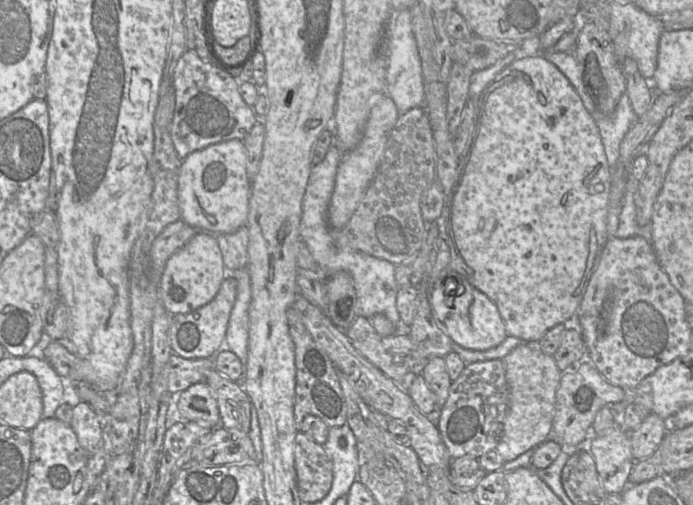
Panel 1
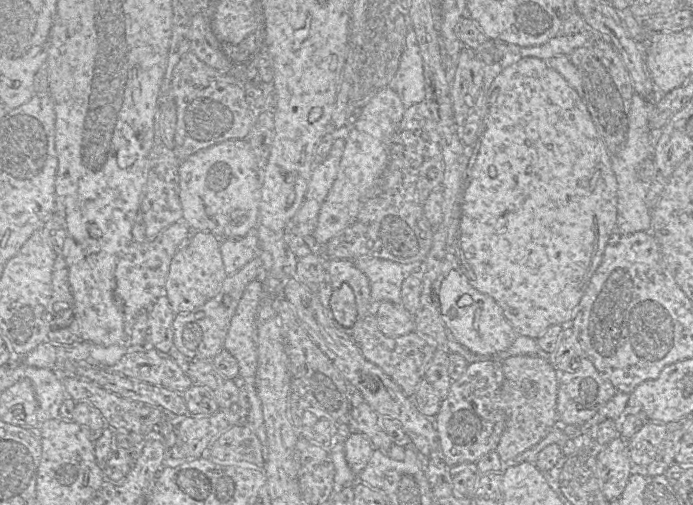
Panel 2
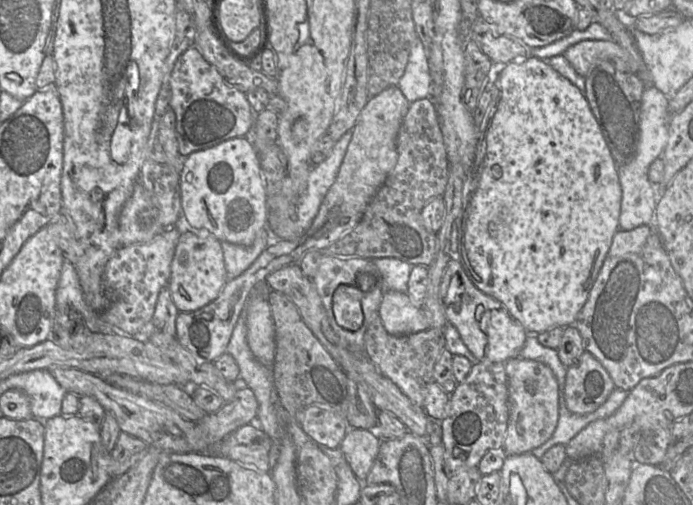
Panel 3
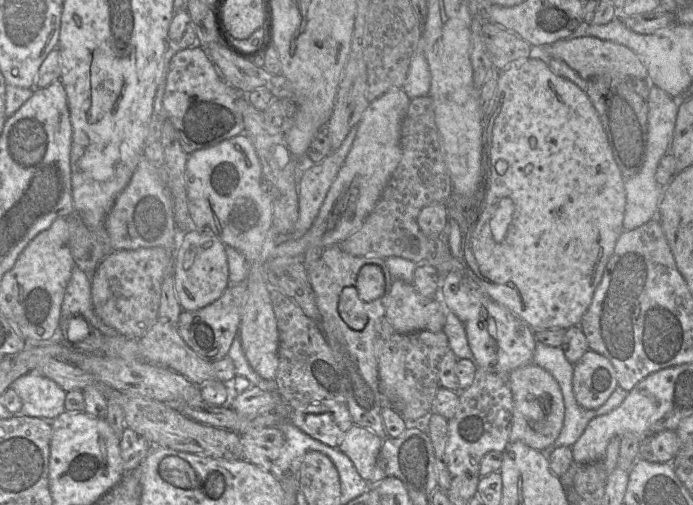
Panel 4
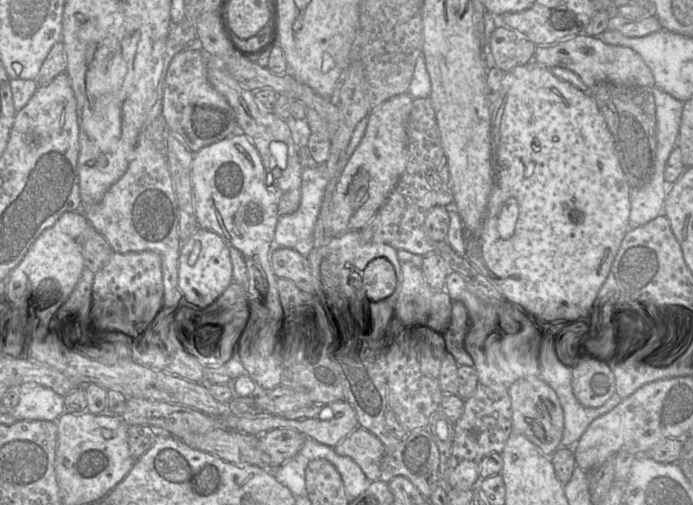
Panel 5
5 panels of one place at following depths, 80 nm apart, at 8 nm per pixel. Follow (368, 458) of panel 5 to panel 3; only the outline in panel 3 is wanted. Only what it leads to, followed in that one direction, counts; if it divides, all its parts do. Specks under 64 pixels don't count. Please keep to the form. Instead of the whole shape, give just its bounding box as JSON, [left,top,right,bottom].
[340,428,382,481]

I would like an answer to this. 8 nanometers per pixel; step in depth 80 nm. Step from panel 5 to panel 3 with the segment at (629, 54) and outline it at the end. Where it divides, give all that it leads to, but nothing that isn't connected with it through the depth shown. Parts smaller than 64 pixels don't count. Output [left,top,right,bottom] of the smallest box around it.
[563,40,631,77]

